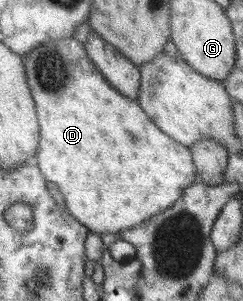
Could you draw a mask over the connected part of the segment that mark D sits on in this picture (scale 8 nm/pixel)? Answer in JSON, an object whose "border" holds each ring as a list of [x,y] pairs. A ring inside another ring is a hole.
{"border":[[[73,37],[62,40],[48,40],[34,47],[32,52],[28,52],[26,58],[24,58],[24,68],[26,68],[26,80],[33,98],[40,130],[40,141],[38,141],[38,149],[36,149],[33,163],[36,163],[44,181],[47,180],[56,184],[63,196],[66,210],[70,213],[70,216],[84,225],[88,232],[98,235],[114,233],[140,224],[142,221],[146,221],[148,217],[154,216],[156,213],[160,213],[170,207],[176,199],[180,198],[184,188],[196,182],[195,166],[192,162],[189,148],[172,140],[172,138],[160,131],[142,108],[140,108],[137,99],[128,99],[128,97],[122,96],[116,89],[112,88],[112,85],[108,84],[102,73],[89,60],[83,44],[78,42],[78,40],[75,40]]]}

